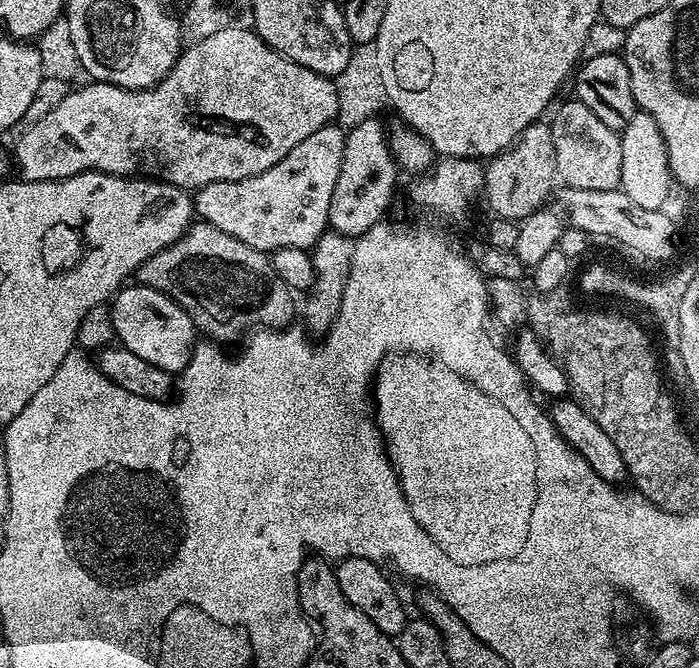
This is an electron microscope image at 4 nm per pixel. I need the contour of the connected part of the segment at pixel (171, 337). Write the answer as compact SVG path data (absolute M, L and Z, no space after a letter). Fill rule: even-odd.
M132 282L112 297L110 307L116 340L126 350L130 350L130 354L138 354L138 358L150 362L150 366L158 366L158 370L166 370L173 374L184 371L197 347L198 333L190 314L186 314L186 310L182 310L178 302L162 294L162 290L154 290L145 284Z

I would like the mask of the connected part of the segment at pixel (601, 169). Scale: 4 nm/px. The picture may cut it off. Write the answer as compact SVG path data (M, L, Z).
M569 98L560 109L558 108L551 113L553 116L550 116L556 151L557 177L565 185L574 188L589 188L590 190L620 188L620 175L622 174L620 133L610 130L606 122L600 121L578 99Z

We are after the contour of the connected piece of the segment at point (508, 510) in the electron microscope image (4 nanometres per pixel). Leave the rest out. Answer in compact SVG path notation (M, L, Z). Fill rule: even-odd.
M394 354L380 376L380 414L384 424L396 420L396 412L404 412L400 420L412 420L412 424L388 424L392 428L392 456L402 494L406 494L420 516L432 516L432 524L424 524L424 528L448 548L448 556L456 556L464 564L512 556L524 544L524 532L528 532L532 444L524 440L520 424L492 396L439 361L427 360L418 354Z

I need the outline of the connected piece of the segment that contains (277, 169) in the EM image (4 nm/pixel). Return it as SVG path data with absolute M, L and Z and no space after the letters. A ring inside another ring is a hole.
M333 122L322 126L322 130L314 130L314 134L298 142L298 146L294 146L294 150L290 150L282 162L270 166L270 170L262 170L262 174L234 182L210 182L210 186L202 186L194 196L195 215L203 223L213 224L218 230L265 254L271 254L280 248L311 249L328 228L330 197L334 194L334 182L338 182L338 170L342 170L346 132L338 125L339 123Z

